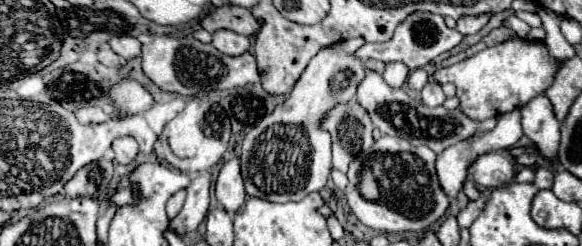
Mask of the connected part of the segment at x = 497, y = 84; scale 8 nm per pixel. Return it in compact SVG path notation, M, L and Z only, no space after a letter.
M512 38L502 44L490 46L464 62L458 62L448 68L440 68L434 78L440 84L452 82L460 98L460 110L474 120L486 120L490 116L500 116L512 112L514 108L522 108L532 98L544 94L552 82L556 72L562 68L562 60L550 56L548 46L544 42L528 42L522 38Z

